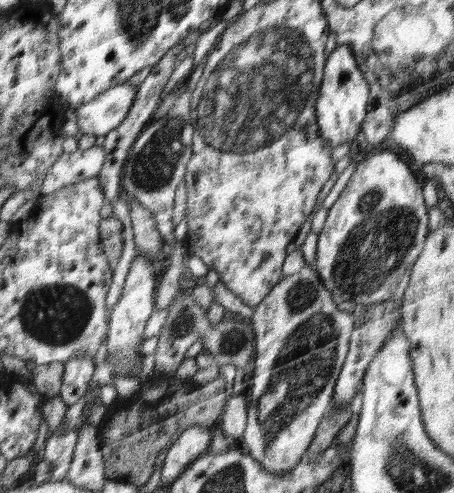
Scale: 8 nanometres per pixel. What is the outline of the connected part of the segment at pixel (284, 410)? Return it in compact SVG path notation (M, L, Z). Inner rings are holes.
M304 265L302 270L294 275L284 277L275 284L275 287L263 298L262 302L254 306L254 314L251 318L251 325L253 326L253 333L255 334L255 352L251 361L251 368L253 372L252 386L249 388L250 400L247 401L247 425L243 435L239 439L242 449L250 456L255 457L264 469L275 474L289 474L294 470L294 466L300 462L302 454L304 454L308 447L311 446L312 440L315 439L316 431L319 430L319 424L322 422L324 415L331 406L334 386L342 365L344 364L347 352L350 348L351 336L355 330L356 318L352 313L339 311L336 307L332 292L322 283L321 277L317 269L312 265Z

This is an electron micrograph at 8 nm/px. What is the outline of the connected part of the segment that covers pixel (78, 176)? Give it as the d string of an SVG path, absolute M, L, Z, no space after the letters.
M98 146L88 150L76 149L72 154L64 152L59 156L59 161L48 170L41 184L41 195L49 195L66 185L97 177L104 162L105 150Z

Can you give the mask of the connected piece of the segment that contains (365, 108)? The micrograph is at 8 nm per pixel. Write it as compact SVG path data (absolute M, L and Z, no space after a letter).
M337 46L334 49L328 56L322 90L319 100L316 101L319 133L332 147L342 147L344 142L350 142L360 132L360 124L369 111L368 82L362 78L354 57L349 46Z

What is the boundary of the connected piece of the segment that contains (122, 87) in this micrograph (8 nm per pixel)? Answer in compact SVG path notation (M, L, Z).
M118 83L84 104L78 111L72 111L76 116L79 132L96 137L111 134L127 118L139 88L128 83Z

